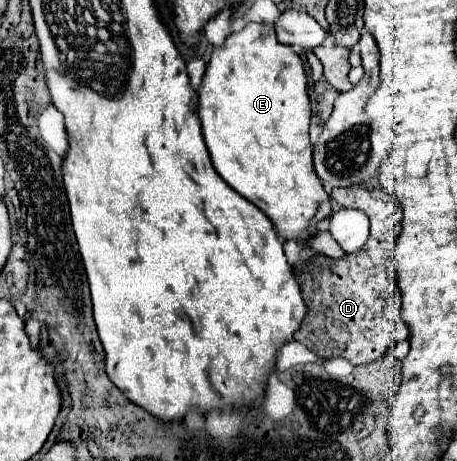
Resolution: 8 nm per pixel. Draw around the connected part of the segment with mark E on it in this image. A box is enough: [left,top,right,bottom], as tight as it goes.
[198,22,332,246]

